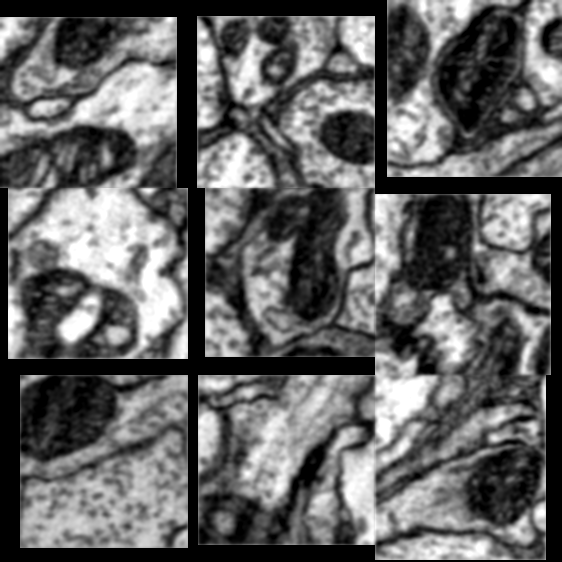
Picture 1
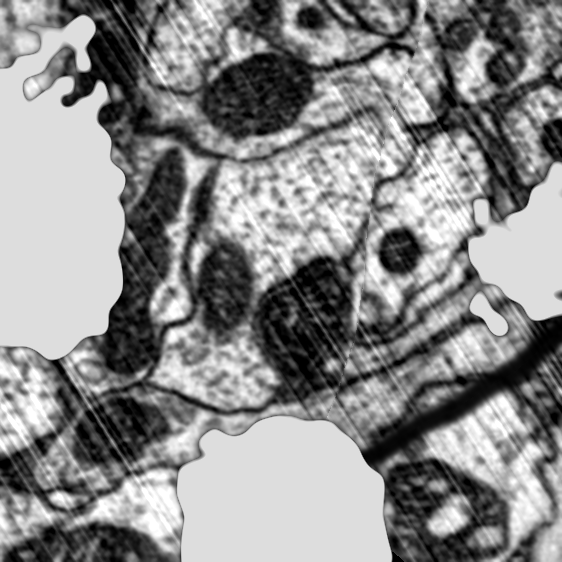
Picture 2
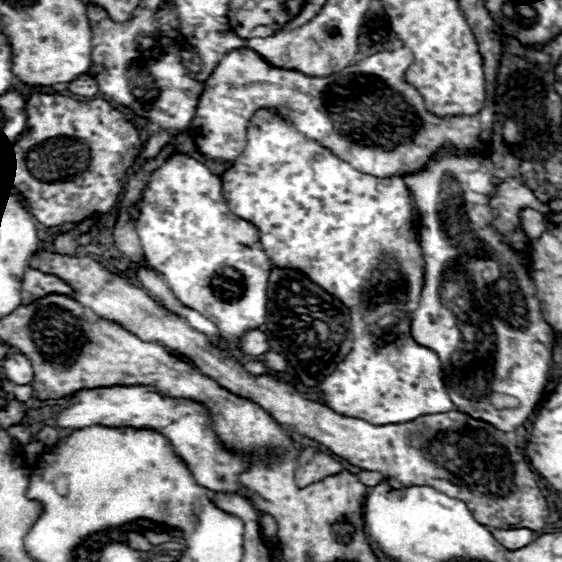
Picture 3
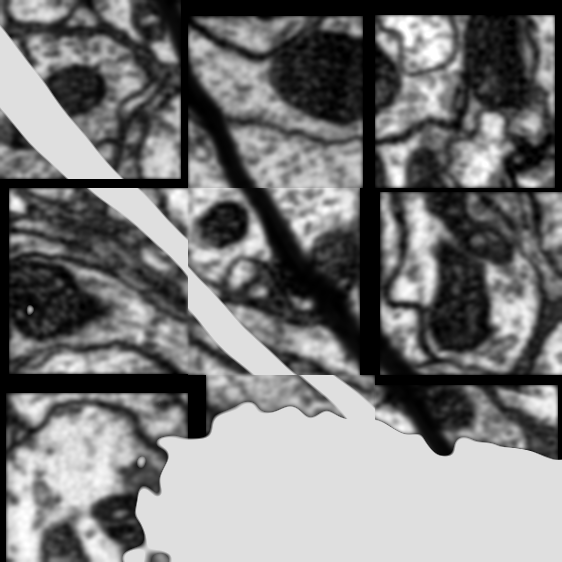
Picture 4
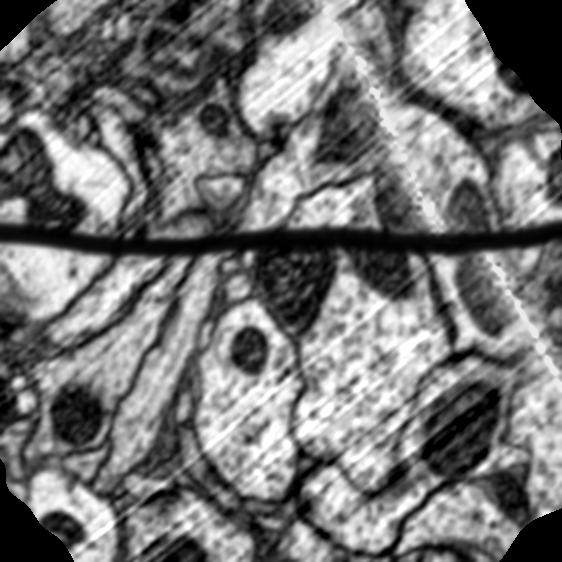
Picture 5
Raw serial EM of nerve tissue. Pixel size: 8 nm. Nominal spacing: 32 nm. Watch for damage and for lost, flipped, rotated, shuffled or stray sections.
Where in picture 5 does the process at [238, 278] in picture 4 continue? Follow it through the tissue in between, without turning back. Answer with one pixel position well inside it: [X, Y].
[237, 286]

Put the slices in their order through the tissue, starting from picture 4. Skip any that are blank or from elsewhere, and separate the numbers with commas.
4, 1, 2, 3, 5

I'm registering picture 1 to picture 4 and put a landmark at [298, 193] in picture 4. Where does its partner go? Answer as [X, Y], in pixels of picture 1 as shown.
[76, 539]

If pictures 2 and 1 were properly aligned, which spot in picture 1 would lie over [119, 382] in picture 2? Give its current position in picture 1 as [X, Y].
[307, 327]

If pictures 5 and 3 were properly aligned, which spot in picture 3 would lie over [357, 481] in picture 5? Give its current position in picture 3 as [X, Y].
[253, 122]

